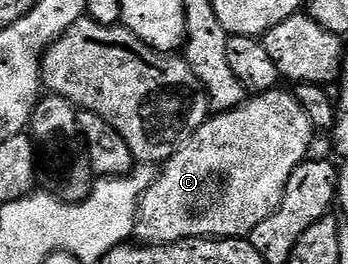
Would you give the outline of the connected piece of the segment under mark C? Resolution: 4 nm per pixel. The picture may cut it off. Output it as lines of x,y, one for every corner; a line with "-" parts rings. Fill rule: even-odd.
275,89
247,98
239,107
215,114
166,160
155,184
142,192
134,235
143,244
179,243
185,239
244,239
260,221
268,221
284,201
288,179
311,154
316,128
297,94

